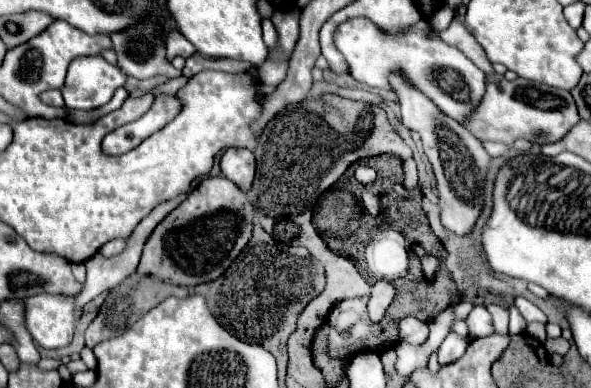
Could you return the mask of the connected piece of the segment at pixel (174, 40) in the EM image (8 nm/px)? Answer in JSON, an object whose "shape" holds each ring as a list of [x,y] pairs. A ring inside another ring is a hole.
{"shape":[[[174,29],[166,40],[166,54],[169,60],[176,56],[188,58],[196,52],[195,47],[178,30]]]}

